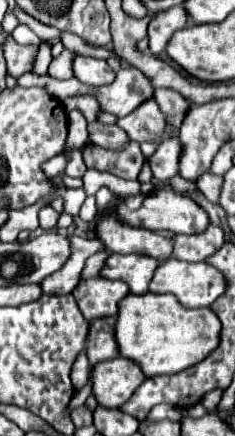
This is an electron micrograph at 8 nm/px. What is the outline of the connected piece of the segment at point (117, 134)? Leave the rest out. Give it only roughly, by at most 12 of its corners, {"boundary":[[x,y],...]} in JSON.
{"boundary":[[87,123],[89,141],[105,149],[123,149],[129,139],[117,123]]}

